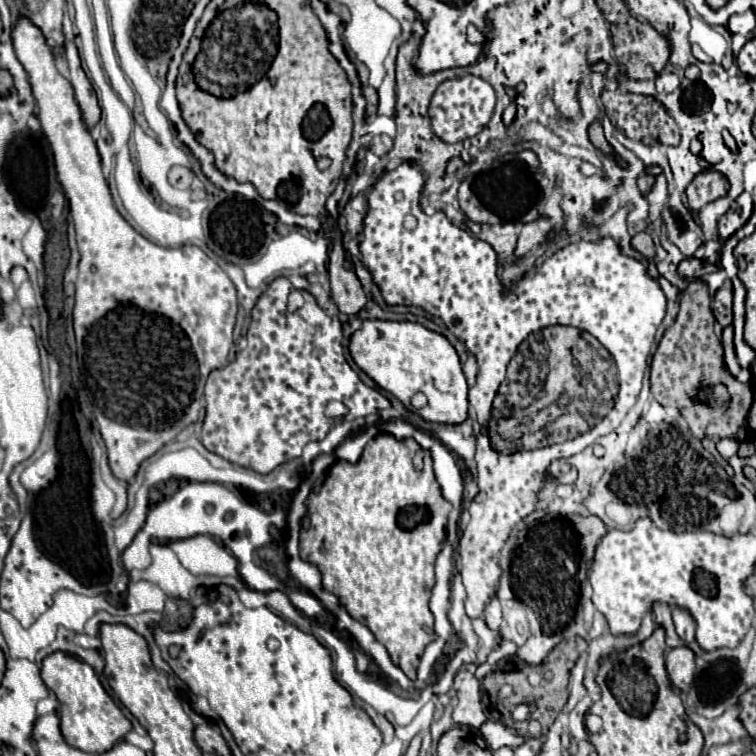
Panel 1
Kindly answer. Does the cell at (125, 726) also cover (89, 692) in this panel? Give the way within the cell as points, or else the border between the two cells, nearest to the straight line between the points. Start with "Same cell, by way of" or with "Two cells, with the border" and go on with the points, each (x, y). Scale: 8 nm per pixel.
Same cell, by way of (103, 715)

